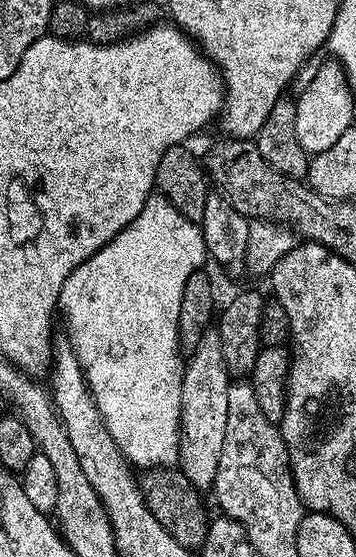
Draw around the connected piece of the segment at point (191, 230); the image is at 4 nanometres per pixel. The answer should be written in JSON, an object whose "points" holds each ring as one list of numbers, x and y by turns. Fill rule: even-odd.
{"points":[[153,196,146,200,142,212,138,212,138,216,134,216,134,220,130,220,130,224,126,228,122,228,122,232,118,232,118,236,114,236,114,240,110,240,101,250,94,252,94,256,90,256,82,264,78,264,78,268,74,268,74,272,70,272,70,276,66,276,66,284,62,284,58,310,61,315,64,313,64,322,68,325,66,338,70,343,70,349,78,356,78,364,84,373,85,382,88,383,88,390,92,393,100,419,106,424,106,432,110,432,114,444,124,453,124,457,133,467,172,468,179,463,180,401,182,400,182,376,185,363,183,357,179,358,179,354,182,353,180,344,182,288,186,288,186,280,190,280,193,272,205,265,203,262,206,262,206,251,204,233,200,231,199,225,191,222,186,216,182,216,182,212,178,212,178,208,174,208,174,204,167,202,164,197]]}

